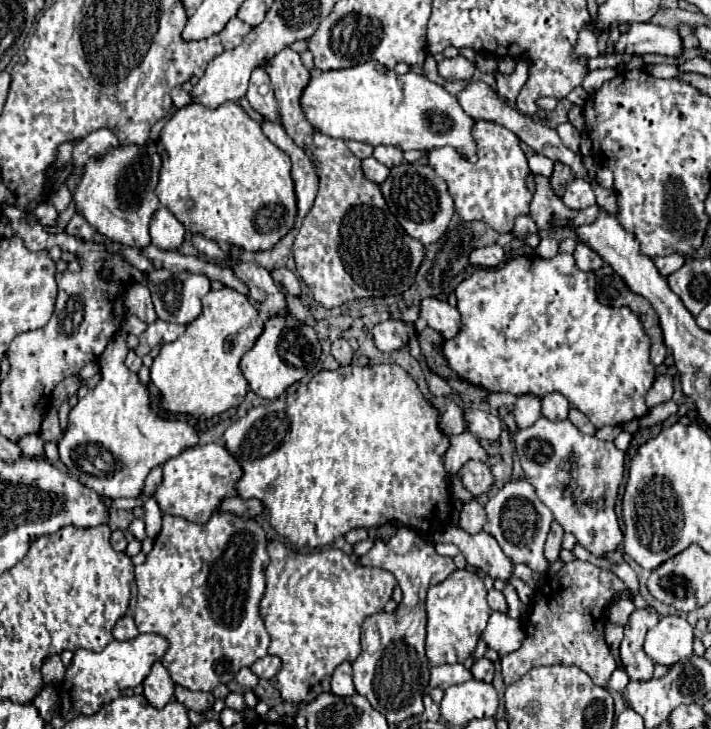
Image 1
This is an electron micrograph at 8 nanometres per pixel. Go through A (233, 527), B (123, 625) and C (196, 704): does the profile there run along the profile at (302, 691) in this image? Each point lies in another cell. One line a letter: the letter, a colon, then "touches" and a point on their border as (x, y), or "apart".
A: touches (262, 597)
B: apart
C: apart

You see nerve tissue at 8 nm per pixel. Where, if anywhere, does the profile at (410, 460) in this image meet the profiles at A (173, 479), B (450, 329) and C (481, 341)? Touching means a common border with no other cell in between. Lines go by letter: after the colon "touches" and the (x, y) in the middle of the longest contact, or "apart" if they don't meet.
A: touches (238, 464)
B: apart
C: apart

